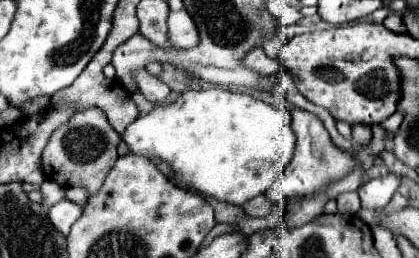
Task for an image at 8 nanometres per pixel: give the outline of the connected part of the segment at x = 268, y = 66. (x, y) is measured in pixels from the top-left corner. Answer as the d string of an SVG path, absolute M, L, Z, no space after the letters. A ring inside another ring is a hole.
M258 47L258 49L250 51L250 53L246 55L244 63L246 63L246 67L250 67L250 69L254 69L254 71L262 73L262 75L274 75L274 73L276 73L276 71L280 71L280 67L282 67L276 59L266 57L266 53L262 51L262 47Z

